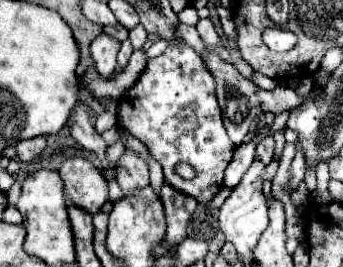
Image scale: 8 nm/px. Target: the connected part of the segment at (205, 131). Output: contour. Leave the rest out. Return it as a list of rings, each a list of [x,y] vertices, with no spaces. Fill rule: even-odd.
[[[168,46],[164,50],[164,54],[152,58],[146,64],[138,82],[118,102],[120,102],[120,108],[118,108],[120,126],[150,148],[152,156],[164,168],[166,182],[172,188],[176,188],[188,196],[194,196],[198,202],[208,204],[222,188],[224,168],[232,160],[236,144],[228,138],[226,128],[222,124],[220,106],[216,102],[216,92],[214,92],[214,80],[212,80],[210,72],[206,70],[206,66],[202,64],[202,58],[188,46]],[[180,162],[186,162],[196,170],[196,180],[184,180],[182,176],[178,176],[176,166]]]

